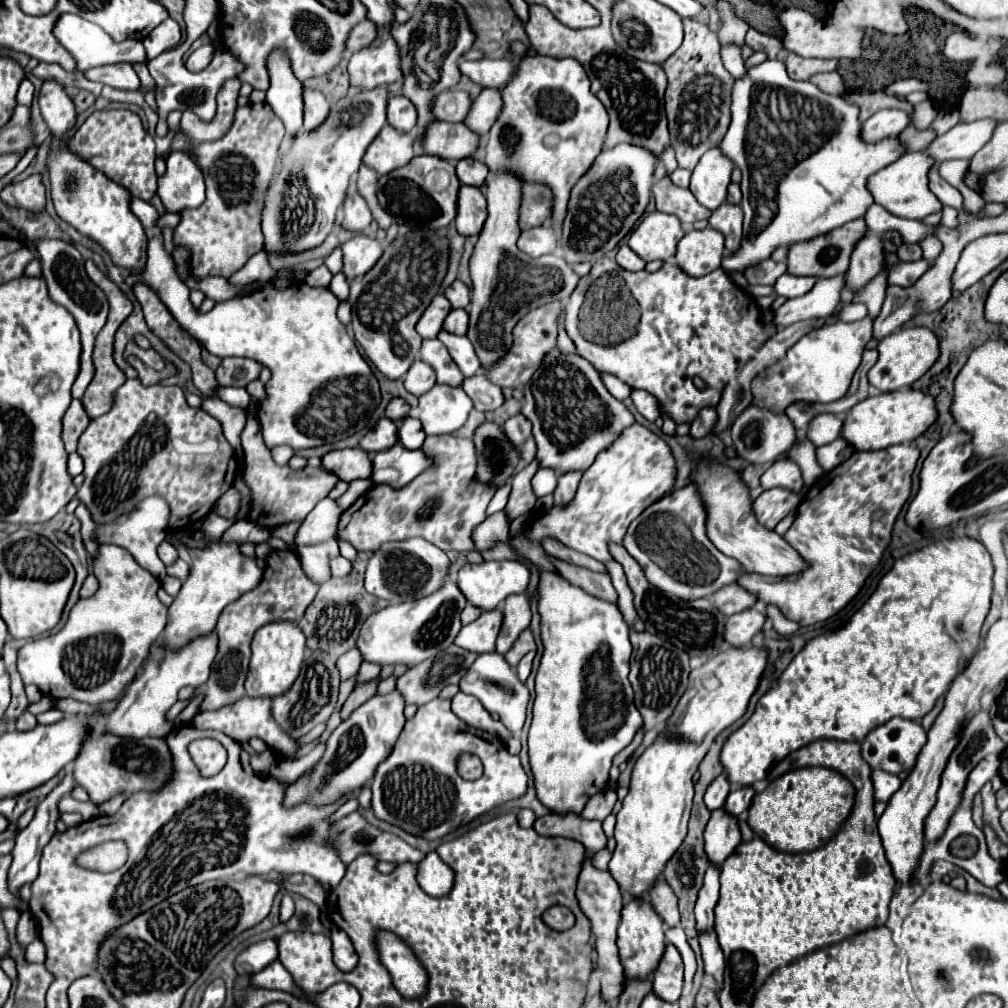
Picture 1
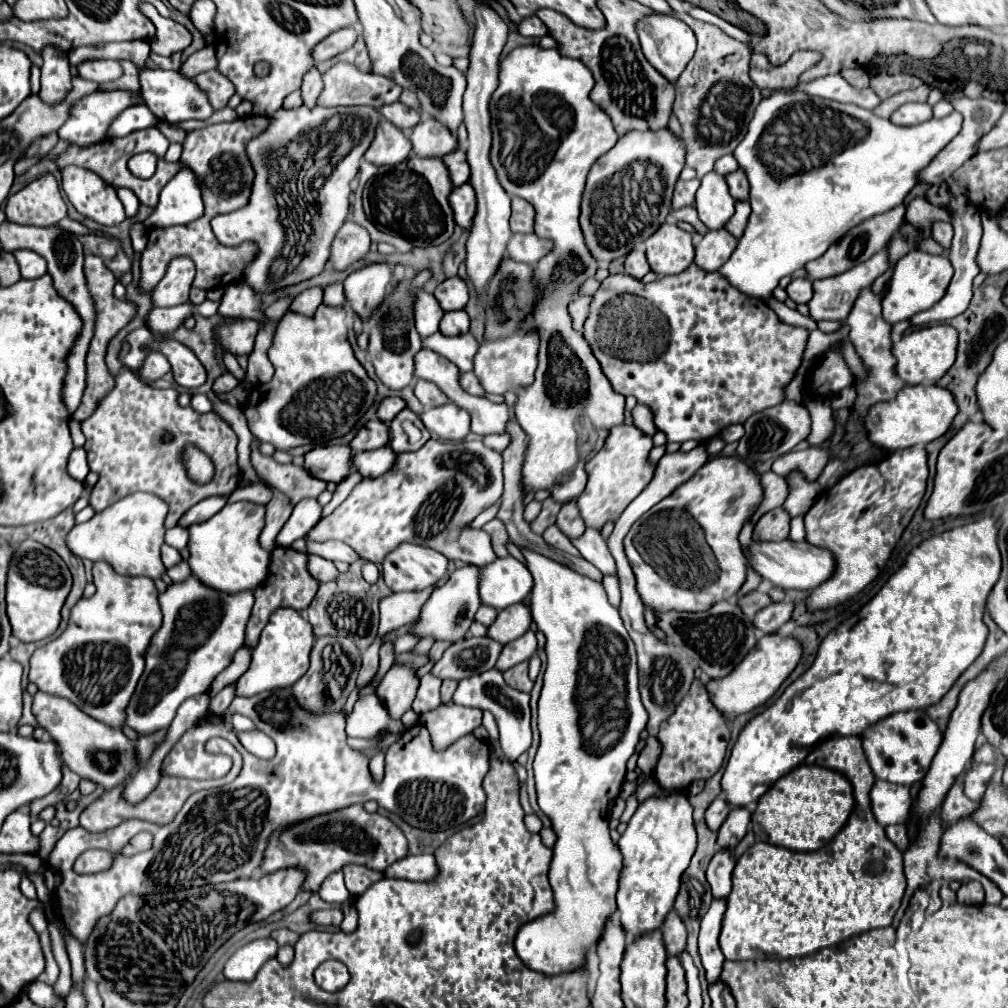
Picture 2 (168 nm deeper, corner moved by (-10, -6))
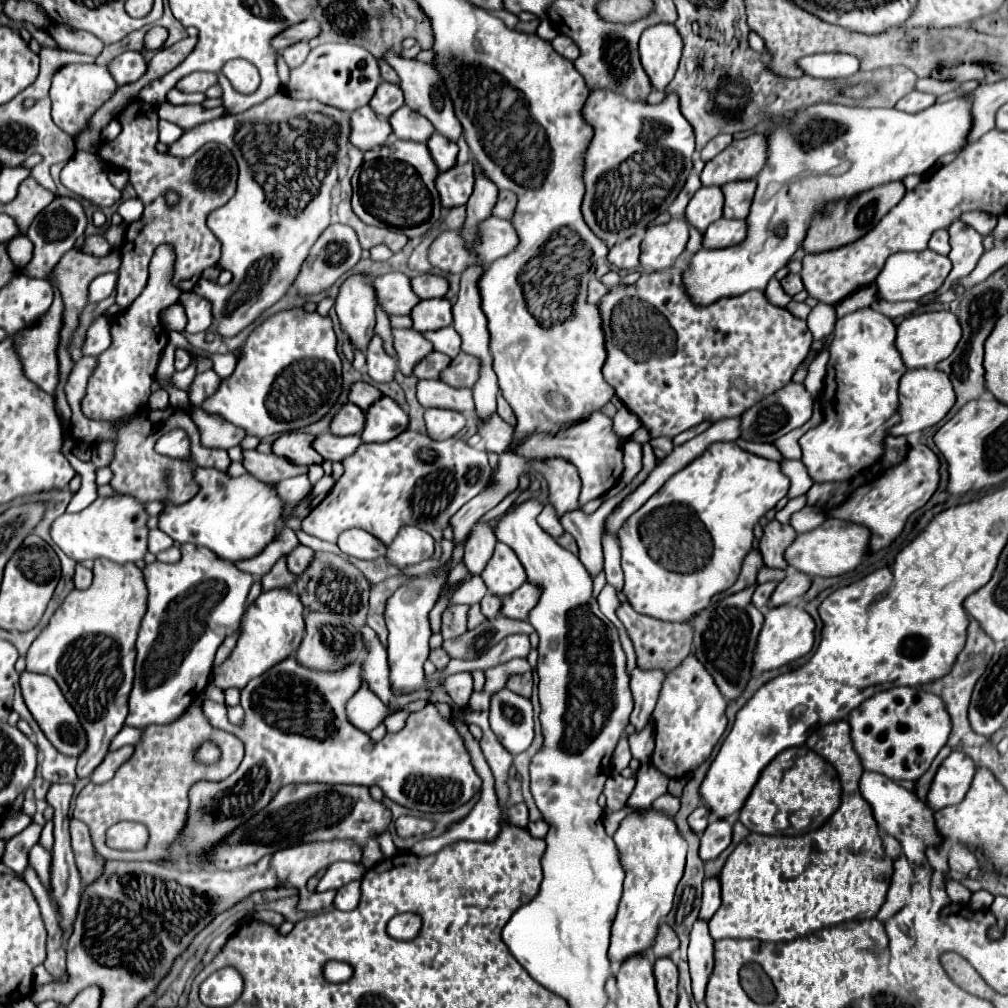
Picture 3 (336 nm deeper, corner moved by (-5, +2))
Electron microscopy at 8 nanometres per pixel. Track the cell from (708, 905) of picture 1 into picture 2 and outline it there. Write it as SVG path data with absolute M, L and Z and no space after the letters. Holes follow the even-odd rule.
M712 901L708 913L702 919L702 927L700 927L700 937L698 937L698 953L702 957L702 965L706 969L706 977L708 983L714 983L720 973L722 973L722 965L724 965L724 955L722 949L718 945L718 935L720 935L720 927L722 927L722 917L726 911L726 901Z

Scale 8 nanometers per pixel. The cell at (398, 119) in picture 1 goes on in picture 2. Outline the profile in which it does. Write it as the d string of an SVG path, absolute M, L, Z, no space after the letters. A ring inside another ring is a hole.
M392 103L392 105L384 105L382 109L380 109L380 113L390 121L390 123L394 123L398 129L402 129L402 131L410 131L410 129L414 129L418 123L420 123L420 113L416 111L416 109L410 109L410 107L406 107L404 103Z

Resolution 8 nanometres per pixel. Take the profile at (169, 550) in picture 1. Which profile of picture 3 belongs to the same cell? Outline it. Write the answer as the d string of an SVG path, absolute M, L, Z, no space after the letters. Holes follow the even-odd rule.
M151 529L151 531L149 531L149 551L151 551L153 555L169 549L171 545L173 545L171 537L167 537L163 531L159 531L159 529Z

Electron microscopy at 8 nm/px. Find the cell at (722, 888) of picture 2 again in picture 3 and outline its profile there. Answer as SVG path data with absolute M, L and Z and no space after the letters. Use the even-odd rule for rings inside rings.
M707 879L703 883L703 905L699 911L699 919L709 921L709 917L719 909L721 905L721 887L717 879Z

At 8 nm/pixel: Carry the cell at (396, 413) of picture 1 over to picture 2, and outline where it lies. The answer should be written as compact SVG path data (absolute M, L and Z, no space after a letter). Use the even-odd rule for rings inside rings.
M388 397L388 399L384 399L384 401L380 403L380 407L378 407L378 417L380 417L380 421L390 423L392 417L396 417L396 413L400 413L400 409L406 409L404 399L400 399L400 397Z

